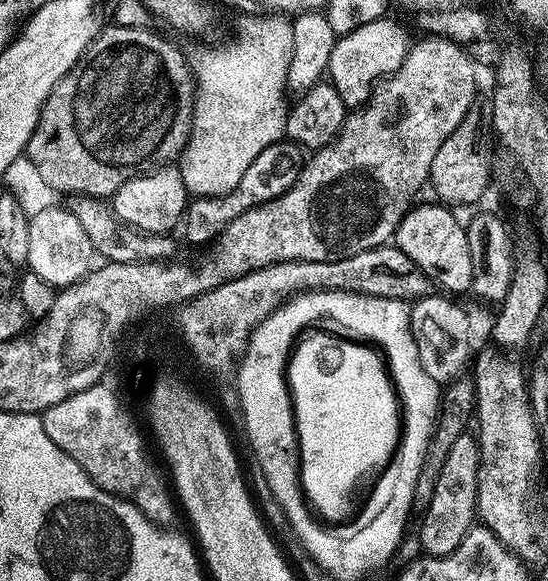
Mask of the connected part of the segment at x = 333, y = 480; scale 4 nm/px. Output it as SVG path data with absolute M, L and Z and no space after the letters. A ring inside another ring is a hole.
M308 327L303 330L301 340L294 346L287 363L287 383L295 410L295 435L299 439L299 480L303 482L303 496L307 498L312 510L328 526L349 527L349 505L353 505L353 527L363 527L375 517L375 510L383 504L385 491L392 483L393 474L389 471L389 463L397 465L399 453L407 449L393 445L393 443L401 443L401 439L405 439L405 419L409 413L405 408L405 398L403 398L402 390L399 389L399 380L393 371L391 358L386 354L385 347L364 343L347 335L340 335L334 328L331 328L332 330L319 328L323 327ZM345 365L347 365L347 391L343 391L343 387L341 387L341 383L345 381Z

